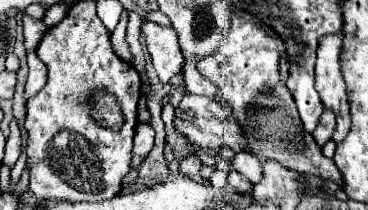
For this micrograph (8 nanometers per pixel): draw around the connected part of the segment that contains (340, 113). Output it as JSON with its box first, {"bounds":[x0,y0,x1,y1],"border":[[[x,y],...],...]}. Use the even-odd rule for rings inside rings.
{"bounds":[316,32,350,142],"border":[[[342,32],[322,36],[318,44],[318,62],[316,62],[316,90],[326,108],[336,112],[336,130],[332,140],[342,142],[350,130],[350,108],[346,94],[346,80],[340,66],[342,50]]]}

